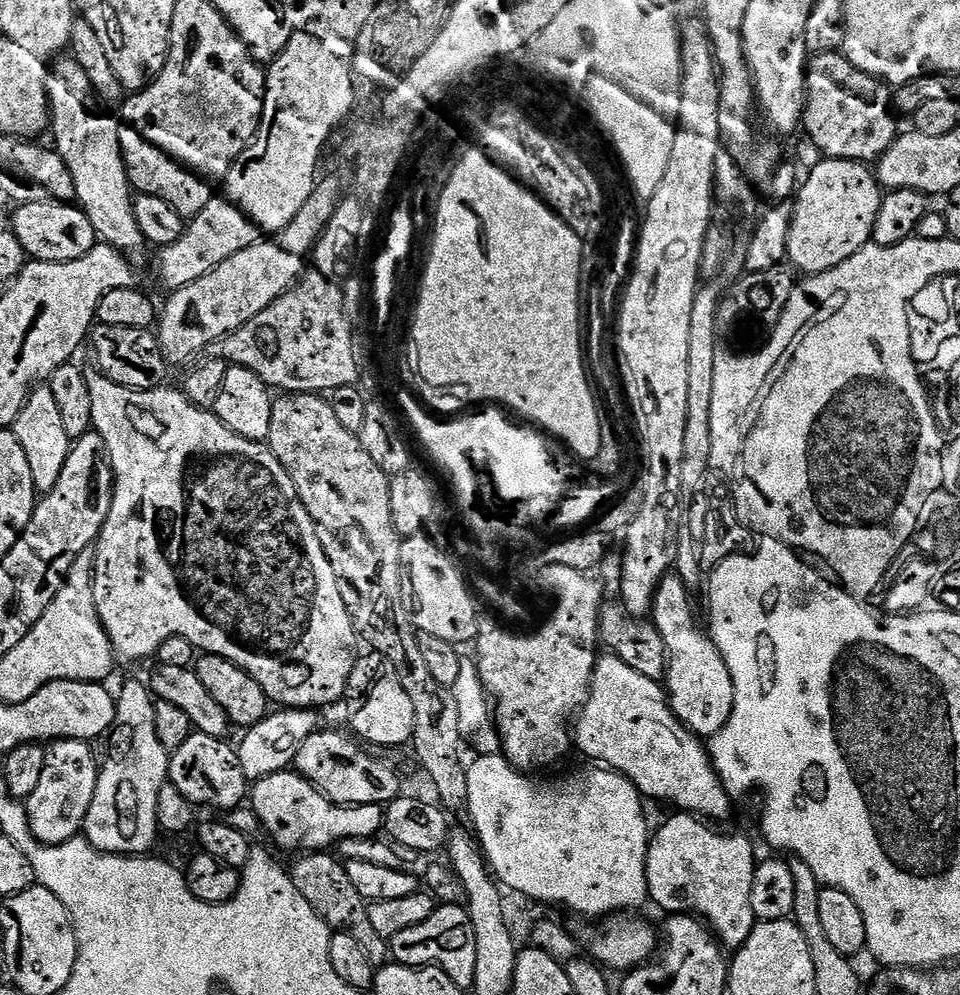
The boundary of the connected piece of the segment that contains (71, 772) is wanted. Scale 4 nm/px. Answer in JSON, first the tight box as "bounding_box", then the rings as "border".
{"bounding_box":[26,740,100,844],"border":[[[53,740],[46,748],[46,770],[42,770],[42,782],[38,782],[38,786],[34,789],[34,794],[30,794],[30,798],[26,801],[28,810],[28,825],[34,834],[34,838],[43,844],[64,844],[67,840],[72,840],[74,837],[81,835],[84,819],[90,810],[90,802],[94,802],[94,786],[98,786],[98,778],[100,777],[100,768],[98,761],[92,757],[92,746],[87,740]]]}

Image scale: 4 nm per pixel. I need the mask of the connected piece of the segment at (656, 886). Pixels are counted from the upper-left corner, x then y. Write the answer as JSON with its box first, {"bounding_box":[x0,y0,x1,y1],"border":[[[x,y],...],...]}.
{"bounding_box":[646,814,758,950],"border":[[[672,814],[672,815],[676,815],[676,816],[670,817],[669,820],[666,821],[665,824],[662,825],[661,828],[657,830],[657,832],[655,829],[654,835],[651,837],[651,840],[648,846],[648,857],[646,858],[646,882],[648,883],[648,895],[650,897],[651,903],[653,905],[656,903],[657,906],[660,907],[662,911],[664,911],[664,914],[695,914],[697,917],[699,917],[699,919],[711,925],[711,927],[715,931],[716,939],[720,941],[721,945],[723,945],[725,949],[735,950],[737,948],[740,948],[746,942],[746,938],[750,938],[750,934],[754,930],[754,926],[756,925],[756,923],[758,923],[756,919],[756,915],[754,914],[754,906],[750,906],[750,890],[754,886],[754,874],[756,873],[756,866],[758,863],[758,855],[756,856],[755,846],[752,845],[751,842],[748,841],[747,838],[744,836],[723,836],[722,833],[715,832],[715,830],[712,829],[715,827],[709,826],[707,823],[705,823],[703,819],[697,818],[691,814]]]}

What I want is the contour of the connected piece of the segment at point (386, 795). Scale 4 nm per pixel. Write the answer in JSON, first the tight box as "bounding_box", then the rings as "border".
{"bounding_box":[294,726,402,804],"border":[[[324,726],[310,734],[310,738],[306,738],[298,750],[294,771],[310,781],[331,804],[391,804],[402,792],[395,770],[375,760],[368,753],[371,751],[355,735],[344,732],[335,732]]]}

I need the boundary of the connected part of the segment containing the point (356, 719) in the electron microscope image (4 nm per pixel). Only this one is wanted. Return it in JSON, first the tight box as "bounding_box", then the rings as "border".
{"bounding_box":[346,651,414,748],"border":[[[369,651],[367,655],[361,655],[357,659],[348,679],[346,701],[348,700],[349,726],[347,727],[368,746],[377,744],[380,748],[396,748],[399,744],[407,745],[414,734],[414,706],[410,703],[410,697],[406,695],[406,690],[402,690],[402,682],[394,666],[384,655],[374,651]]]}

